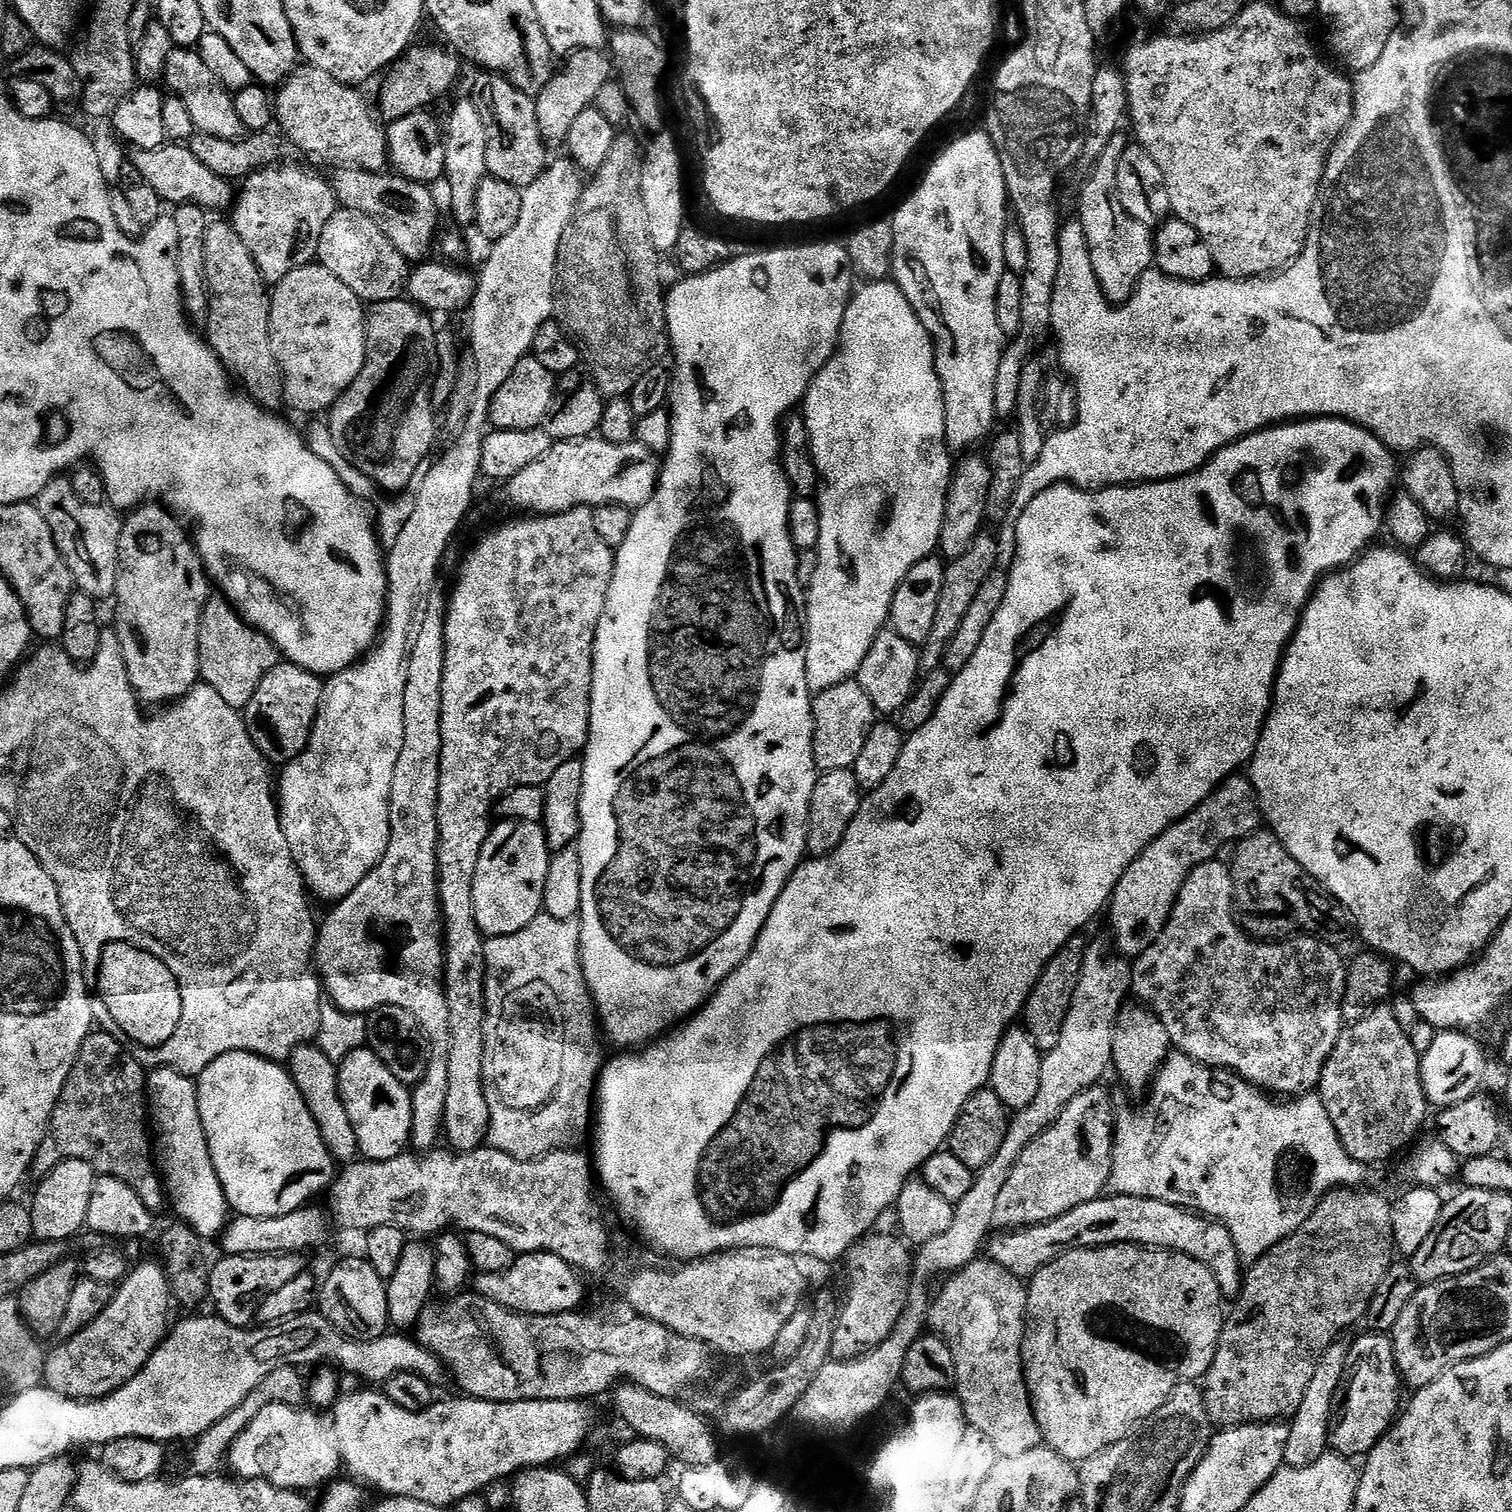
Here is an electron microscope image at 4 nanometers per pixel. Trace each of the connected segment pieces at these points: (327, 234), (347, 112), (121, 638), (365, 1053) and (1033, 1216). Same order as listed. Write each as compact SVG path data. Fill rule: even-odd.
M337 207L322 230L322 238L318 238L316 260L330 270L338 282L350 286L357 298L368 306L397 299L405 291L410 271L410 261L378 230L375 222L358 210L342 207Z
M308 66L297 70L279 85L277 96L274 96L274 120L285 132L283 135L290 141L293 149L305 152L308 156L317 156L329 164L329 169L349 168L363 172L384 172L389 167L388 133L385 125L378 119L377 113L368 109L368 104L359 96L357 89L350 84L340 84L331 80L325 72L318 72Z
M149 502L123 517L118 538L120 569L116 579L116 625L120 653L126 674L141 705L167 706L184 697L200 680L198 634L204 604L210 595L208 571L196 549L193 537L184 533L185 525L167 507Z
M367 1046L355 1049L348 1057L346 1057L346 1059L338 1064L338 1086L340 1087L342 1106L346 1108L346 1114L354 1126L356 1147L359 1155L363 1157L364 1160L389 1160L390 1158L401 1155L401 1153L409 1147L412 1139L412 1092L409 1091L405 1084L398 1082L398 1078L394 1078L394 1074L390 1074L390 1070L386 1070L386 1066L382 1066L382 1062L378 1062L378 1058L367 1048Z
M1104 1086L1087 1088L1014 1162L1014 1170L998 1193L993 1229L1015 1230L1062 1218L1074 1206L1094 1202L1105 1195L1112 1165L1114 1111Z

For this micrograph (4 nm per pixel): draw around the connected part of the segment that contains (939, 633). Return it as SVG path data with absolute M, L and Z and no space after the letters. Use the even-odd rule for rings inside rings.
M981 530L970 542L970 548L964 554L956 560L947 561L942 578L942 594L938 594L938 610L934 614L934 626L930 626L930 634L919 649L920 667L925 673L941 667L950 638L954 638L958 626L962 626L962 618L966 618L974 597L978 595L978 590L982 590L982 582L986 582L990 573L997 571L996 560L1001 554L1002 548L996 545L995 538L988 533L988 530Z

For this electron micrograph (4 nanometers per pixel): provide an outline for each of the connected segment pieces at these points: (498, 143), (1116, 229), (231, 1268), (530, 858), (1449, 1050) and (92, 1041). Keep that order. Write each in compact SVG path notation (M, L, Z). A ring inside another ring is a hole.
M480 74L472 84L470 98L478 106L478 114L482 114L482 123L486 126L488 176L510 182L521 190L531 186L550 163L549 145L544 143L538 130L535 99L515 88L506 77L495 74Z
M1117 134L1106 146L1102 158L1091 165L1088 181L1084 184L1084 189L1080 192L1080 216L1078 222L1084 231L1086 246L1090 250L1090 262L1092 263L1092 272L1098 278L1102 294L1107 298L1108 303L1113 306L1119 306L1126 303L1132 295L1136 293L1136 286L1140 283L1145 272L1149 271L1154 264L1154 236L1142 222L1134 222L1126 210L1122 210L1122 202L1118 202L1116 193L1116 183L1118 182L1118 158L1124 152L1126 140L1123 135Z
M300 1254L285 1256L226 1256L213 1263L208 1269L207 1299L212 1300L215 1315L223 1318L230 1326L247 1328L257 1319L258 1305L274 1290L282 1290L298 1274L306 1271L305 1257Z
M512 822L507 825L508 833L495 833L496 852L489 851L482 860L483 875L496 872L496 888L477 886L474 890L474 918L485 937L514 934L534 918L541 915L544 907L544 887L550 849L540 824Z
M1464 1030L1437 1031L1430 1050L1419 1057L1420 1080L1433 1109L1449 1108L1477 1095L1484 1084L1484 1048Z
M99 1030L93 1031L82 1042L78 1058L62 1086L62 1094L48 1119L48 1129L32 1160L31 1175L43 1178L59 1166L63 1160L86 1162L97 1174L113 1176L134 1190L153 1214L165 1207L166 1193L160 1173L154 1163L154 1148L150 1143L150 1132L146 1127L146 1072L135 1055L127 1056L124 1048L112 1036Z

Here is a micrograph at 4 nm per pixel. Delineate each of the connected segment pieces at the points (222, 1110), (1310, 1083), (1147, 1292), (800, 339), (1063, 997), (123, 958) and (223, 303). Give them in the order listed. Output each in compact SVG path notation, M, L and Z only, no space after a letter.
M227 1052L222 1054L222 1058L210 1062L210 1066L206 1066L206 1070L201 1072L195 1081L198 1114L202 1122L202 1130L206 1134L208 1153L212 1159L216 1177L222 1186L225 1198L228 1199L229 1209L241 1216L285 1216L291 1212L297 1212L300 1208L311 1205L313 1203L312 1199L320 1191L321 1195L334 1179L334 1168L332 1172L334 1162L325 1150L324 1143L320 1138L320 1131L316 1128L316 1123L302 1098L302 1094L298 1090L298 1086L292 1081L291 1075L285 1069L283 1072L280 1068L283 1067L279 1063L263 1060L261 1056L255 1056L249 1052Z
M1220 858L1208 860L1202 866L1195 868L1190 878L1186 878L1162 934L1158 934L1155 942L1142 955L1135 957L1132 964L1131 995L1137 996L1140 999L1137 1001L1148 1011L1153 1012L1162 1022L1162 1026L1166 1026L1166 1034L1170 1034L1172 1039L1172 1048L1179 1055L1188 1056L1197 1064L1206 1065L1207 1068L1227 1070L1246 1083L1280 1098L1303 1096L1318 1088L1323 1067L1326 1066L1327 1059L1330 1058L1331 1051L1338 1042L1340 1032L1346 1027L1342 1018L1342 1002L1348 977L1346 960L1336 953L1339 951L1333 945L1307 934L1300 934L1283 942L1261 942L1249 936L1238 923L1232 898L1232 874L1229 865L1225 861L1223 864L1222 861L1223 859Z
M1118 1244L1107 1248L1076 1248L1059 1256L1054 1262L1045 1264L1031 1277L1028 1289L1028 1311L1024 1325L1024 1381L1028 1383L1028 1396L1040 1427L1041 1441L1054 1449L1062 1458L1073 1462L1083 1462L1094 1458L1106 1446L1125 1439L1128 1432L1143 1424L1150 1414L1154 1414L1172 1396L1180 1384L1199 1381L1210 1370L1214 1362L1216 1347L1226 1323L1226 1300L1220 1295L1220 1287L1202 1262L1189 1256L1179 1256L1176 1252L1149 1250L1131 1244Z
M804 244L801 248L772 248L769 252L752 252L749 256L737 255L710 272L701 276L680 278L666 296L667 303L667 338L670 341L671 355L676 355L676 369L670 372L670 415L672 417L672 437L670 446L662 460L660 481L656 490L646 503L635 509L630 532L622 546L615 549L616 565L612 571L612 581L608 587L608 597L602 618L596 627L596 641L592 647L592 701L590 702L590 722L588 739L582 749L584 773L582 774L582 798L580 799L580 838L578 851L582 862L582 902L580 903L580 965L584 971L584 980L588 983L588 992L596 1006L596 1019L602 1029L602 1036L610 1043L617 1044L620 1050L636 1050L649 1042L655 1042L669 1030L677 1027L689 1016L700 1011L713 996L720 983L741 964L756 945L756 939L764 924L770 918L772 907L778 902L782 890L788 885L789 878L795 874L806 856L808 846L808 811L810 798L814 794L818 769L812 757L812 698L814 693L806 682L806 658L804 657L804 634L802 616L796 612L796 561L798 549L788 529L788 509L792 506L794 493L788 486L781 460L782 440L780 444L780 419L799 405L812 384L812 378L821 372L840 339L840 327L844 324L844 315L848 301L853 295L853 273L848 266L848 250L840 244Z
M1077 934L1050 958L1050 962L1042 970L1034 990L1028 995L1022 1013L1023 1027L1030 1034L1041 1053L1054 1050L1058 1046L1058 1038L1062 1038L1062 1022L1066 1022L1066 1014L1070 1014L1070 1002L1074 998L1074 990L1078 986L1078 978L1082 974L1082 962L1090 943L1089 937Z
M110 943L98 957L98 992L115 1024L144 1050L160 1048L174 1036L182 1018L182 996L177 980L158 958L128 943Z
M213 219L209 223L206 230L206 282L208 283L208 319L206 321L206 339L208 345L216 351L216 357L224 364L224 371L237 385L241 384L243 391L251 396L257 404L261 406L276 406L272 404L281 403L282 400L282 384L278 379L278 365L276 355L272 349L272 339L270 338L270 310L272 309L272 297L270 295L269 285L266 283L263 274L258 270L258 266L254 262L254 258L250 254L250 250L246 250L246 242L242 242L242 238L238 238L238 234L233 230L231 223L227 219Z

